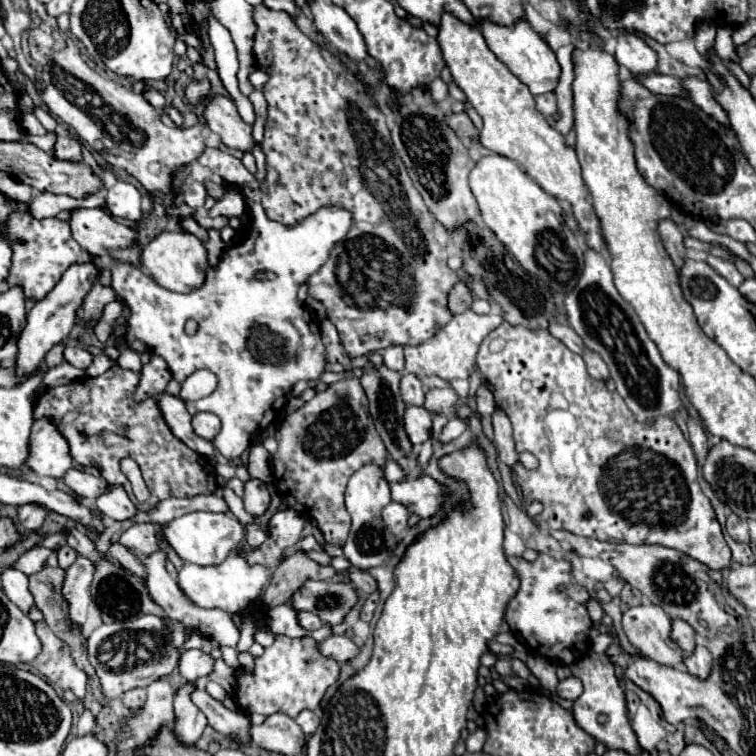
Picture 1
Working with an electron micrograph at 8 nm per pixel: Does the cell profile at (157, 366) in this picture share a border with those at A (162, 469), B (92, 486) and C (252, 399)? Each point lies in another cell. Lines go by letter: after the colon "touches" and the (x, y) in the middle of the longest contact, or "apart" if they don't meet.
A: touches (135, 390)
B: apart
C: touches (165, 361)

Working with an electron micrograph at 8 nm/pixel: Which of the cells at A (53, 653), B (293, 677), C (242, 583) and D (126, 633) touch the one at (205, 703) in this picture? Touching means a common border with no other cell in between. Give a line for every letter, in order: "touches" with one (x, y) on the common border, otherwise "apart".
A: apart
B: touches (245, 712)
C: apart
D: apart

